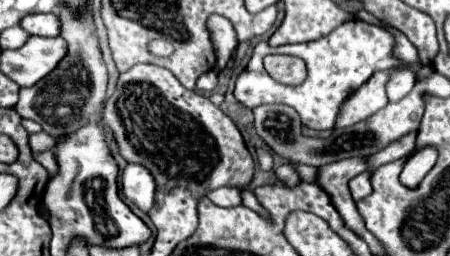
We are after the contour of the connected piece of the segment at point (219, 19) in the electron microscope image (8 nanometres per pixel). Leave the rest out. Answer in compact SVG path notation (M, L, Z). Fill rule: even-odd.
M210 16L208 30L210 30L212 44L214 44L216 66L218 66L218 70L224 70L232 52L238 46L236 30L234 30L232 22L228 22L228 18L224 18L224 16Z

